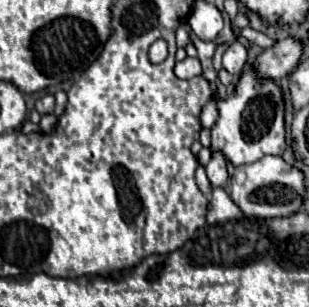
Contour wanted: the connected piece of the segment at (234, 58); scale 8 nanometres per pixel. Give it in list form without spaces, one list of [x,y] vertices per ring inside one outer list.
[[[236,40],[236,42],[232,42],[232,44],[226,48],[226,52],[224,52],[224,56],[222,56],[222,66],[224,66],[230,74],[236,76],[236,74],[242,72],[244,64],[246,64],[246,48]]]

